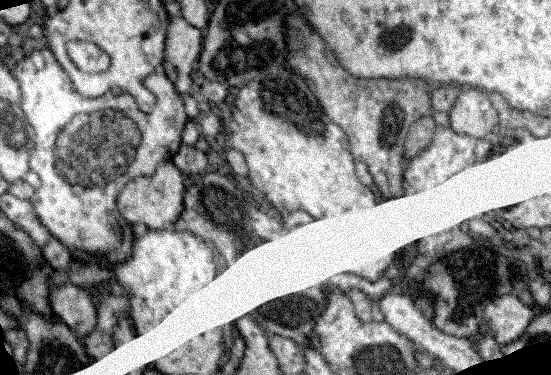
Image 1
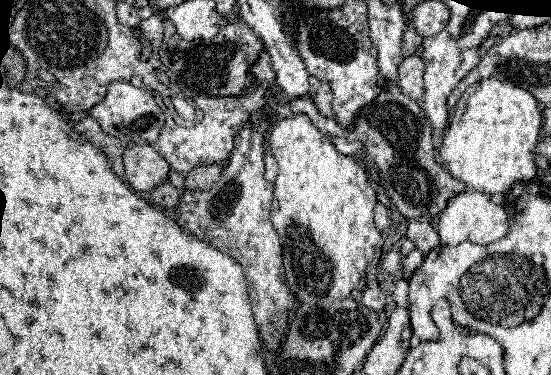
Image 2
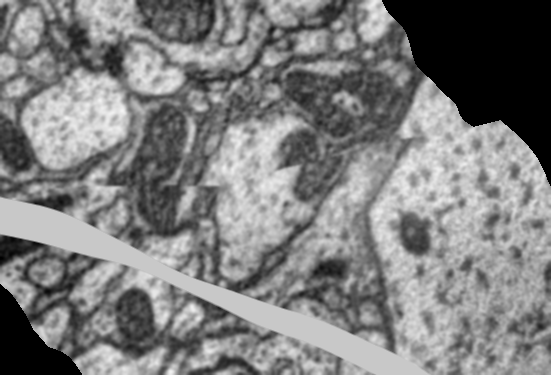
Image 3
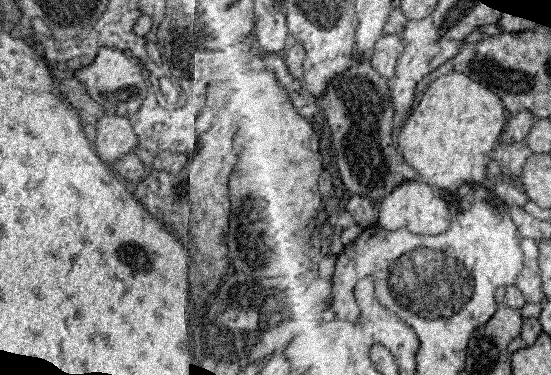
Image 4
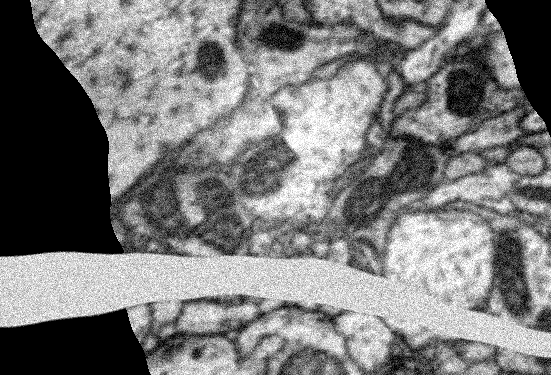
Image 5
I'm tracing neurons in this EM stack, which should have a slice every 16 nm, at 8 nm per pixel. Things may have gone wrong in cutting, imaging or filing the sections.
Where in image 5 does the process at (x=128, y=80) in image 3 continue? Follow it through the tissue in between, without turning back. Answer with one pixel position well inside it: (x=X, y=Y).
(x=369, y=334)

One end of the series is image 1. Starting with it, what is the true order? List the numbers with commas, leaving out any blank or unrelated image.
1, 2, 5, 4, 3

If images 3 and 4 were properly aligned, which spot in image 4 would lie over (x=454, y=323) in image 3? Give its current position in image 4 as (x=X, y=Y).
(x=53, y=203)

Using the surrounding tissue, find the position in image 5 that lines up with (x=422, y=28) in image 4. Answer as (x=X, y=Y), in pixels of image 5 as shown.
(x=507, y=176)

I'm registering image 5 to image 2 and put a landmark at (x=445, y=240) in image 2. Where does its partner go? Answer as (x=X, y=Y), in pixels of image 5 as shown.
(x=337, y=321)

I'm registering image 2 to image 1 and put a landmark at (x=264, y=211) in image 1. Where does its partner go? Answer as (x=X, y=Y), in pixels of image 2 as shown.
(x=376, y=165)

